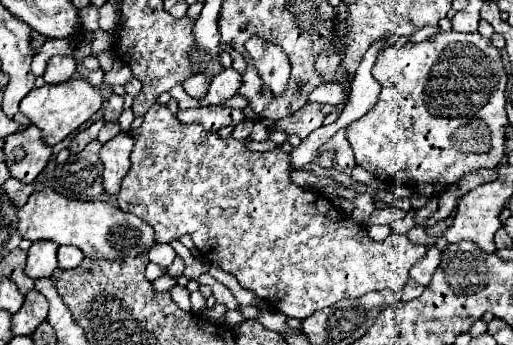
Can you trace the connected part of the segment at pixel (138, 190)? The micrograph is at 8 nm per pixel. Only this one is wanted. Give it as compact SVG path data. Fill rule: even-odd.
M154 104L148 110L142 126L134 130L134 140L132 168L124 176L118 194L120 210L136 214L150 224L156 242L170 244L188 234L204 258L236 276L242 288L286 316L306 320L344 298L358 298L372 290L400 292L408 280L410 266L428 250L398 232L392 232L382 242L372 240L366 226L334 208L326 196L292 182L290 154L280 146L268 152L252 152L246 148L248 140L220 138L204 130L202 124L180 124L164 104Z

